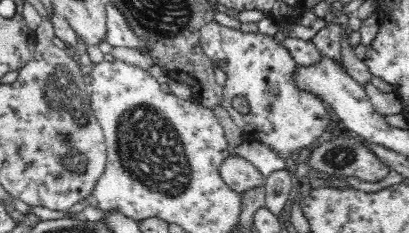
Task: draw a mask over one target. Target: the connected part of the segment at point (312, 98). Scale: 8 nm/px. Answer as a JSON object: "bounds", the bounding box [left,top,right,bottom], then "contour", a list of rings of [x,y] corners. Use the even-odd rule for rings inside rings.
{"bounds":[200,21,334,161],"contour":[[[211,21],[200,29],[200,44],[203,52],[212,63],[226,74],[226,85],[223,87],[224,109],[229,112],[234,123],[240,128],[247,140],[256,141],[272,149],[283,161],[293,155],[304,155],[312,150],[313,145],[324,131],[331,127],[334,117],[328,111],[327,103],[317,95],[301,89],[296,85],[294,70],[298,67],[288,48],[274,38],[274,35],[264,35],[261,32],[246,33],[240,29],[223,26]],[[242,95],[248,101],[250,112],[245,116],[232,105],[234,97]]]}

